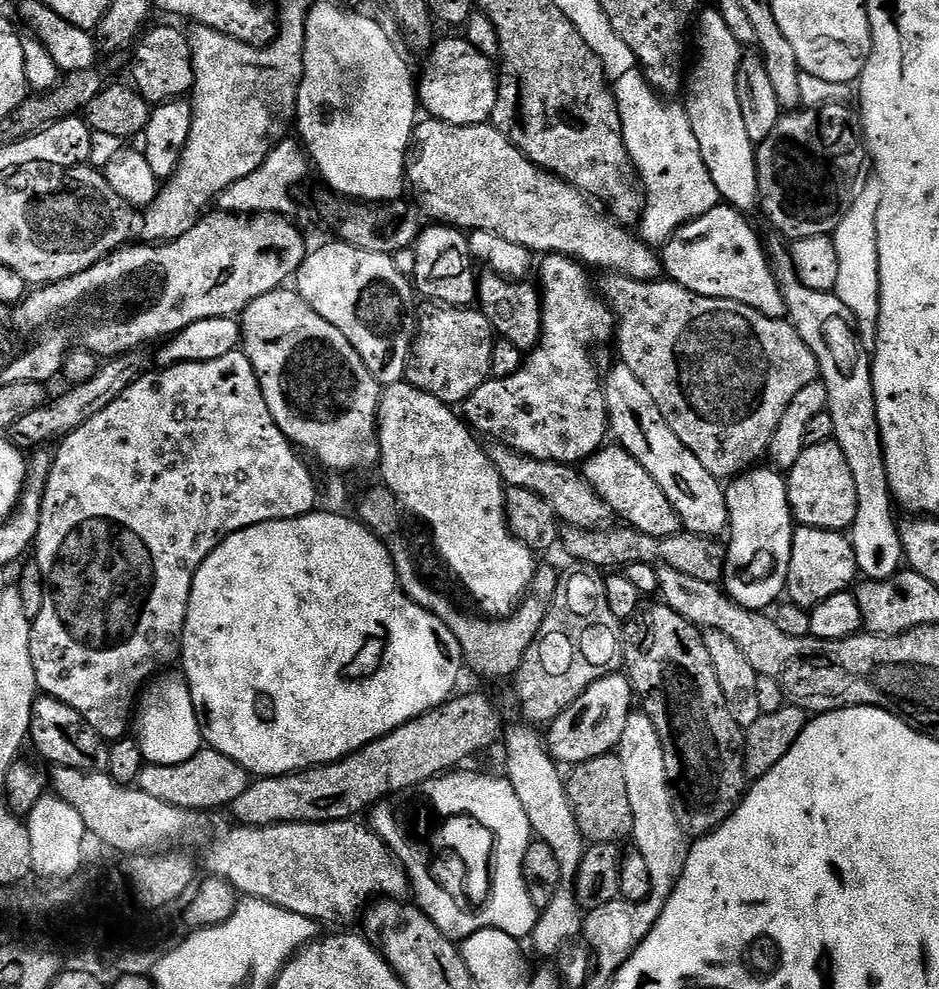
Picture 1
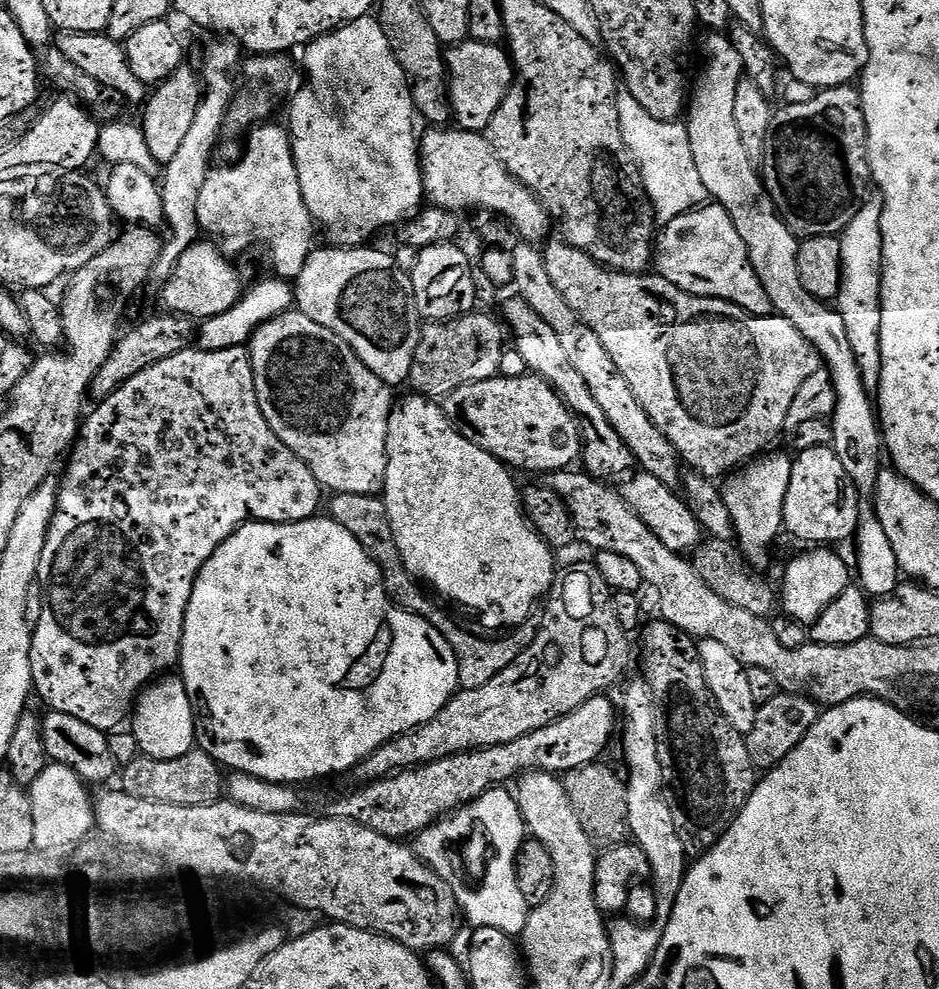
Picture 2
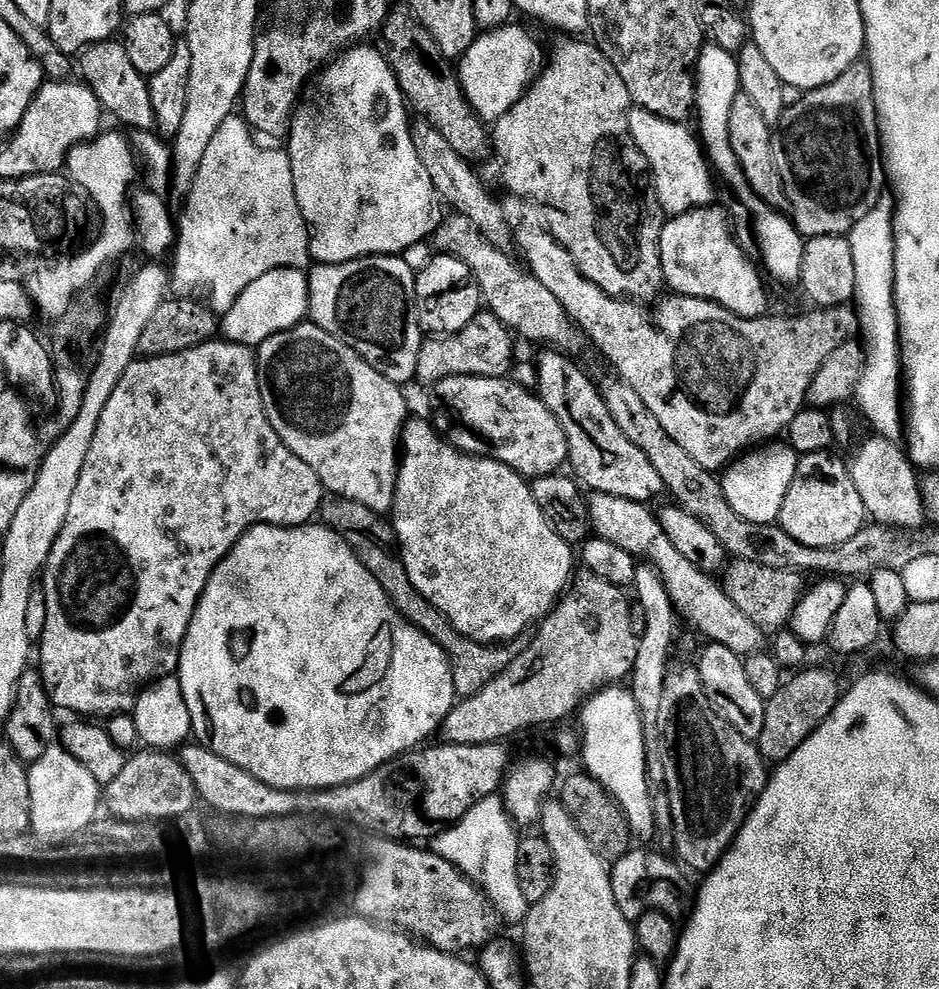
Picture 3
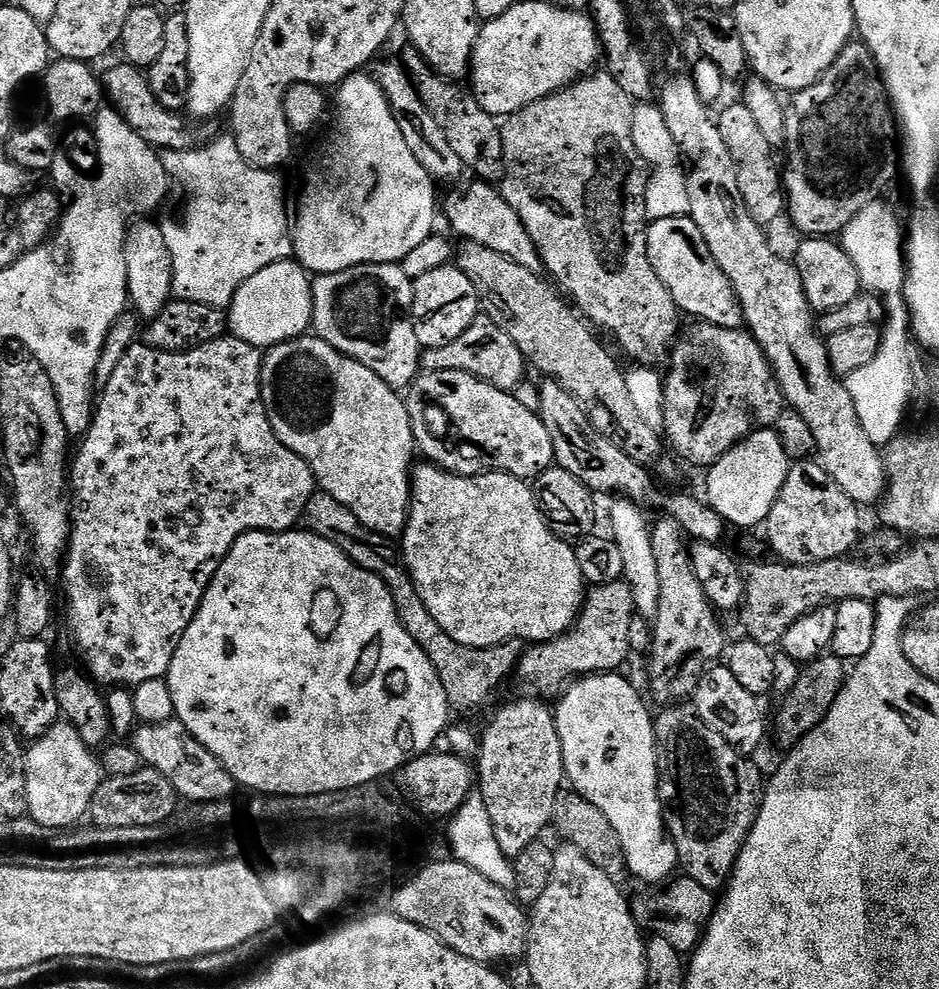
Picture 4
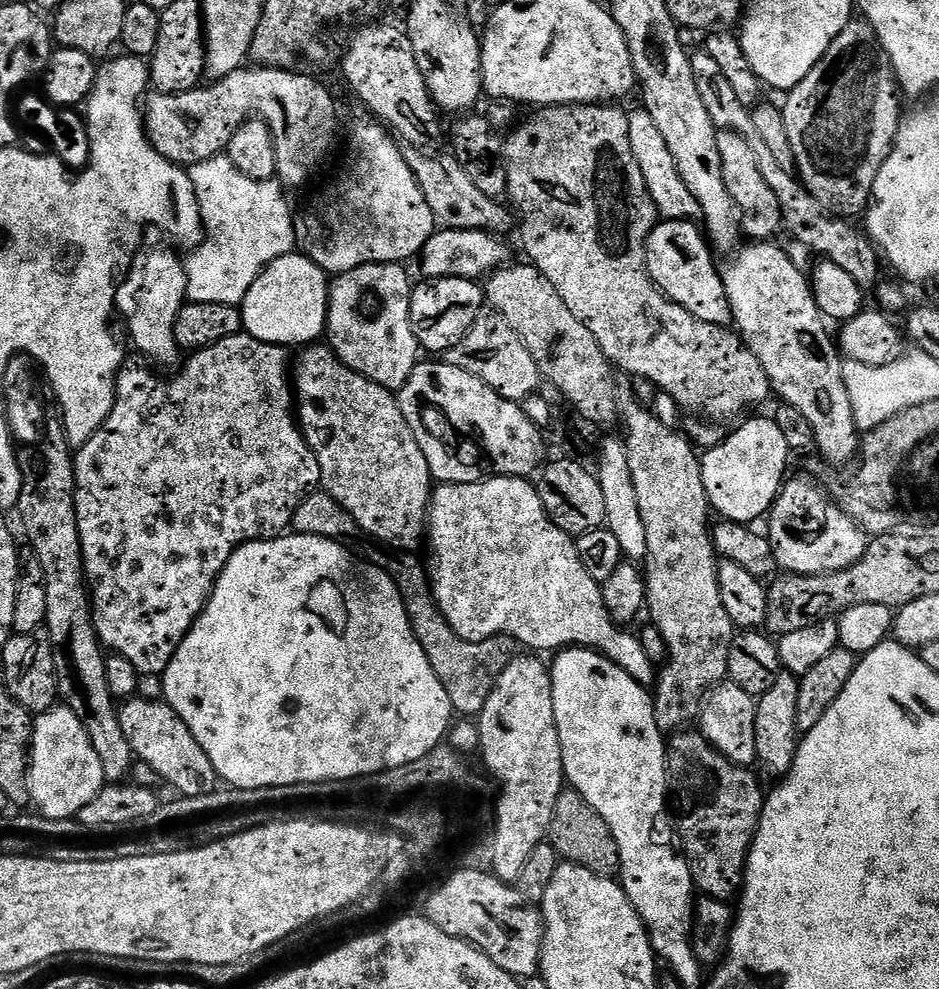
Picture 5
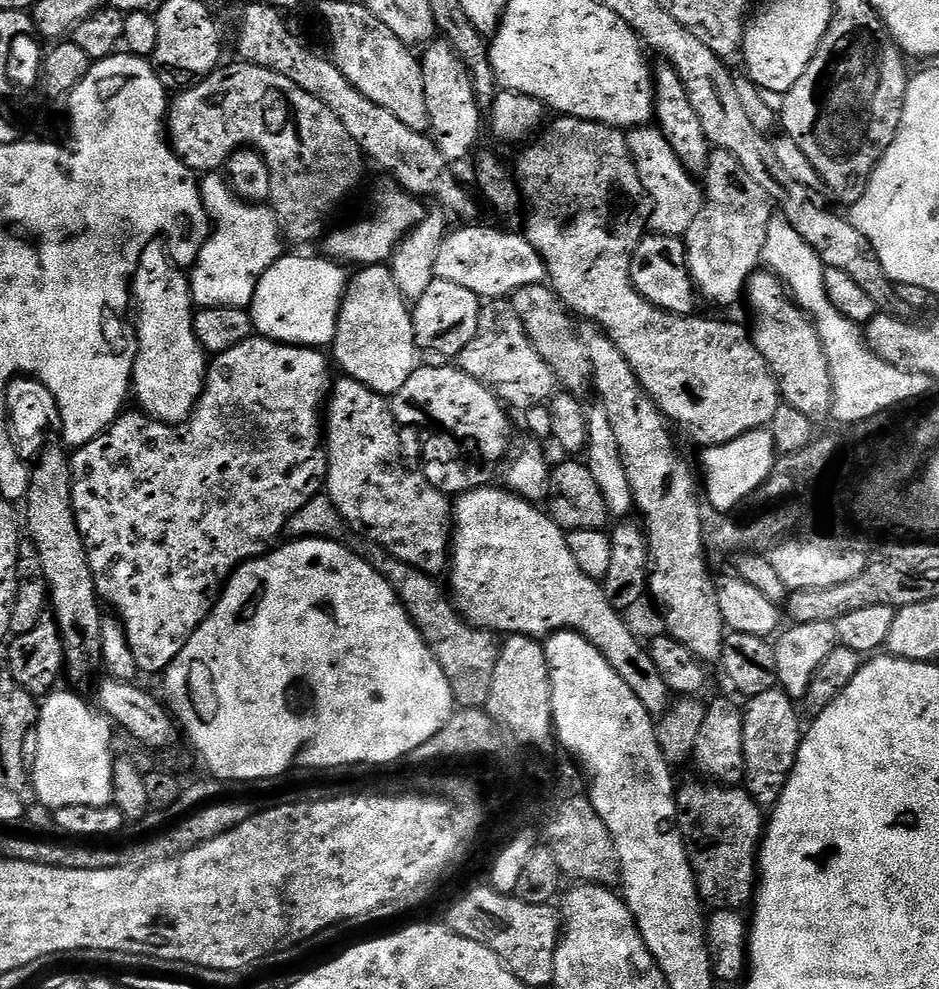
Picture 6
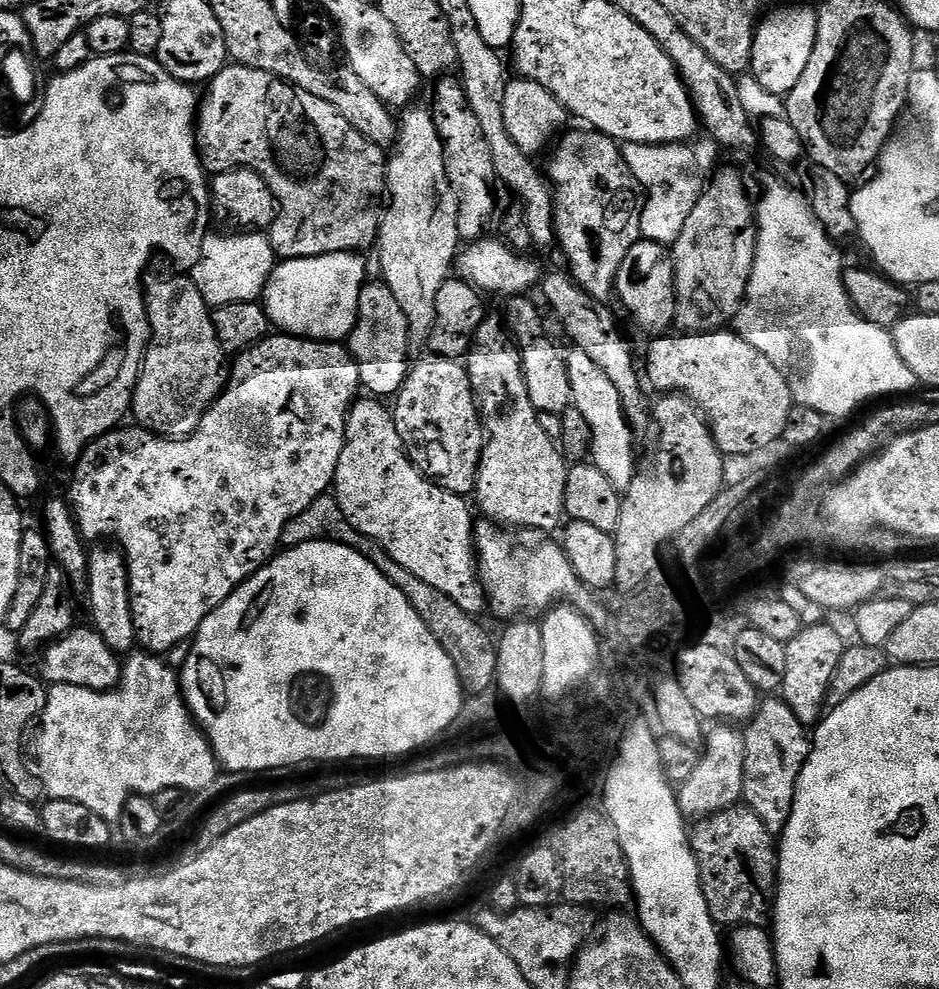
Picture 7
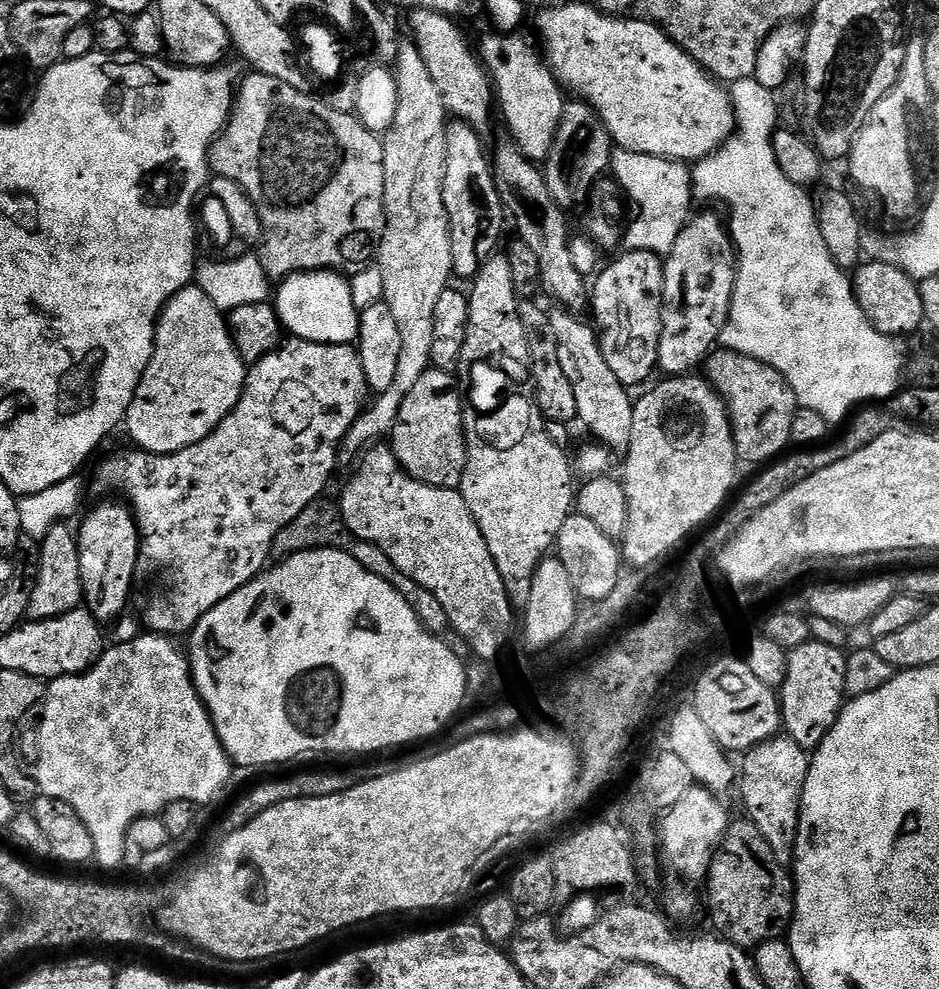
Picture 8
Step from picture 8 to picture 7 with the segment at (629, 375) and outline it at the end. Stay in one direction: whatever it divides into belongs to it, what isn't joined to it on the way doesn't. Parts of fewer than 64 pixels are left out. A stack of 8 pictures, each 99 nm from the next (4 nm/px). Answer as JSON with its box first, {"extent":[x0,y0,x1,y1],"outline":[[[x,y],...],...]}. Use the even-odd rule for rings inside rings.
{"extent":[614,238,676,334],"outline":[[[641,238],[634,246],[630,246],[630,254],[626,254],[626,258],[622,258],[622,266],[618,266],[614,292],[618,300],[620,296],[625,310],[632,315],[633,322],[642,331],[652,332],[651,334],[664,334],[673,327],[676,318],[676,273],[665,249],[654,243],[653,240]]]}

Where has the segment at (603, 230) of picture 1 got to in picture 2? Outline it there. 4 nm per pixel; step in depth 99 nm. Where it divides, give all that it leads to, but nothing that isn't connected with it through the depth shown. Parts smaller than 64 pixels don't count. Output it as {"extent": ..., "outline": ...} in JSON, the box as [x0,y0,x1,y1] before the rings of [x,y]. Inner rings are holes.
{"extent":[418,126,554,246],"outline":[[[432,126],[427,130],[429,132],[425,136],[423,133],[419,137],[418,147],[420,169],[424,172],[424,194],[429,205],[445,208],[450,214],[457,214],[456,212],[462,211],[463,208],[484,207],[485,213],[502,220],[521,241],[528,241],[536,246],[549,239],[548,231],[551,230],[552,224],[554,228],[554,220],[544,201],[522,181],[509,174],[506,166],[496,156],[492,145],[481,133],[465,132],[456,126]]]}

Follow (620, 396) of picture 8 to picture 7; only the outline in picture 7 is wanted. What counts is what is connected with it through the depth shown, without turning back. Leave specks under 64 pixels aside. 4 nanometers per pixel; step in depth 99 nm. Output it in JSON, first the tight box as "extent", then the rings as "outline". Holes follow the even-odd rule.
{"extent":[565,347,638,494],"outline":[[[573,347],[565,357],[570,374],[573,407],[586,419],[591,430],[590,460],[602,474],[609,478],[610,484],[621,494],[627,493],[638,470],[634,462],[634,429],[625,417],[624,407],[618,397],[618,390],[610,378],[602,373],[597,365],[582,350]]]}

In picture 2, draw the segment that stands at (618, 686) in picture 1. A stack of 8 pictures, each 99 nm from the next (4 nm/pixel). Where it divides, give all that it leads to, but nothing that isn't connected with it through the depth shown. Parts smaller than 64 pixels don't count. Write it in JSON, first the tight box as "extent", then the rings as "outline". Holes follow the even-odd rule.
{"extent":[323,694,618,841],"outline":[[[604,694],[590,698],[578,710],[550,722],[550,726],[522,734],[522,738],[514,738],[509,744],[454,754],[372,784],[356,786],[349,796],[326,801],[323,815],[329,820],[353,820],[391,840],[403,841],[408,838],[404,836],[412,838],[425,832],[430,825],[474,802],[491,788],[507,785],[507,780],[515,781],[526,772],[563,774],[578,766],[595,764],[603,757],[600,755],[607,750],[612,735],[618,732],[618,708],[608,698]]]}

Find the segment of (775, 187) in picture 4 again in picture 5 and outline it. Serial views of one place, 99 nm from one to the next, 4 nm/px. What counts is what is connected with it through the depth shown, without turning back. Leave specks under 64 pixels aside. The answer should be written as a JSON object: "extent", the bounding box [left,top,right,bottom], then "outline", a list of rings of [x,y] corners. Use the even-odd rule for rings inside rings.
{"extent":[717,131,781,242],"outline":[[[717,131],[718,155],[722,157],[722,178],[726,178],[726,190],[734,198],[740,208],[740,226],[743,235],[752,242],[768,242],[777,231],[781,231],[780,203],[770,190],[766,178],[762,178],[762,170],[758,170],[758,162],[754,158],[754,150],[746,142],[746,138],[737,132]]]}

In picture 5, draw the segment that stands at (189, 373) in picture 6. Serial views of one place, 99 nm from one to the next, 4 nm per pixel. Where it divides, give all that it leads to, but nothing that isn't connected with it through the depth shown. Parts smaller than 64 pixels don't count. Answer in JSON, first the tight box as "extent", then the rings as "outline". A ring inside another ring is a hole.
{"extent":[115,250,187,368],"outline":[[[141,250],[136,253],[131,268],[117,287],[115,311],[124,319],[128,336],[133,346],[145,356],[145,361],[153,360],[148,362],[161,364],[164,368],[181,363],[182,349],[174,338],[174,322],[187,295],[186,270],[181,257],[172,252]]]}

